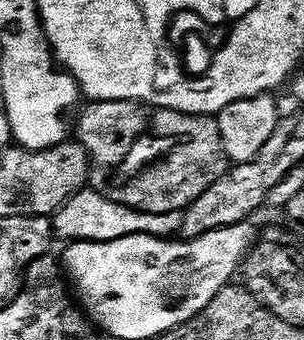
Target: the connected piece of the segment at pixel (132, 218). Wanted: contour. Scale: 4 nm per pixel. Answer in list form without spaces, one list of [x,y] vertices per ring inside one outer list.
[[[92,188],[81,190],[75,197],[67,199],[60,210],[52,215],[53,233],[58,239],[65,238],[70,242],[110,242],[126,238],[132,234],[149,234],[152,238],[169,238],[176,235],[182,211],[167,212],[166,214],[142,214],[139,210],[132,210],[104,198],[100,192]]]

